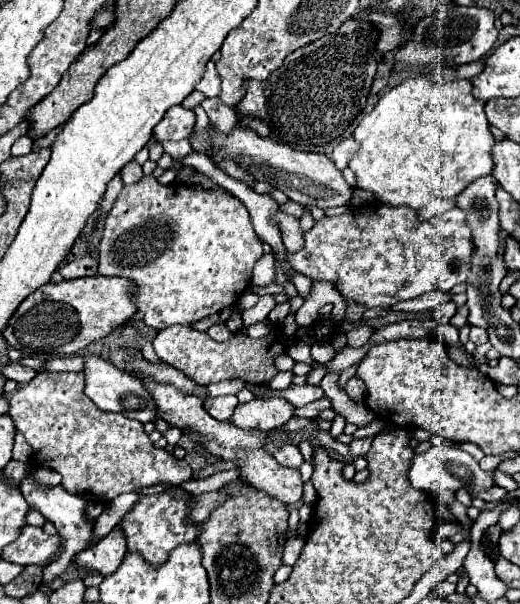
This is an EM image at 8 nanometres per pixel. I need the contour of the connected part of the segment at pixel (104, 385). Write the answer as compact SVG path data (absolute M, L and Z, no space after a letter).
M85 355L85 395L103 411L121 413L127 419L135 419L139 423L149 423L159 419L159 409L155 409L155 403L151 401L151 395L147 389L143 389L143 383L137 377L131 377L117 369L113 363L97 357L97 355Z

